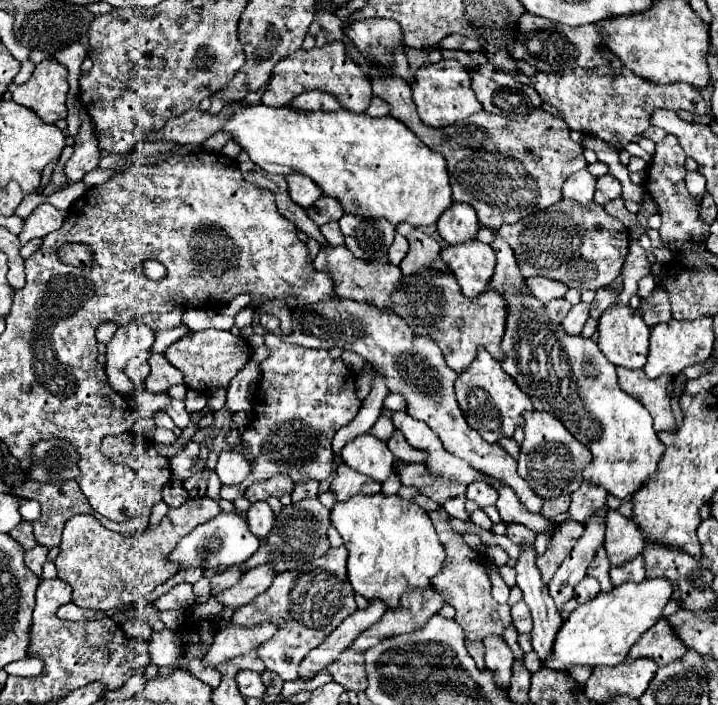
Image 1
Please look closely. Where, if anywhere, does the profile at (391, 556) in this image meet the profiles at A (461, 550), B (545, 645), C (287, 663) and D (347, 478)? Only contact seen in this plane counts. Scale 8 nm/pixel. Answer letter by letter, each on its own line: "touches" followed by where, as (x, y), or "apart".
A: touches (441, 545)
B: apart
C: touches (346, 569)
D: touches (357, 494)

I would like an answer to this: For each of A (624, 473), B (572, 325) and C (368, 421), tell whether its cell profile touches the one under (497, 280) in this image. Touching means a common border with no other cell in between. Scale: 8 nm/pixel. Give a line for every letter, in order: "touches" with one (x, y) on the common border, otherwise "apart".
A: touches (513, 286)
B: apart
C: apart

